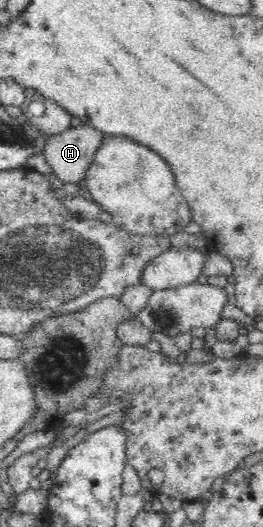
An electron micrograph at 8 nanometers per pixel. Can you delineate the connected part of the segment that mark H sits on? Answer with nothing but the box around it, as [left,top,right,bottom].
[44,124,110,183]

